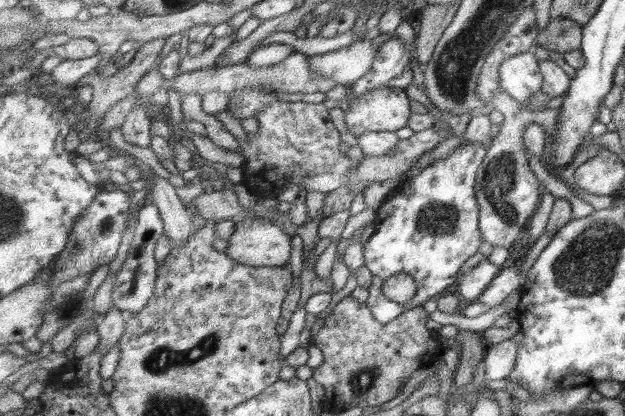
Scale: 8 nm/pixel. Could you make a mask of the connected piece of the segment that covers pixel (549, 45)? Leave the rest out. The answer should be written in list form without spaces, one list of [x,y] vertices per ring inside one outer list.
[[[552,19],[550,25],[539,32],[536,45],[547,51],[566,53],[581,50],[583,44],[583,27],[570,19]]]

